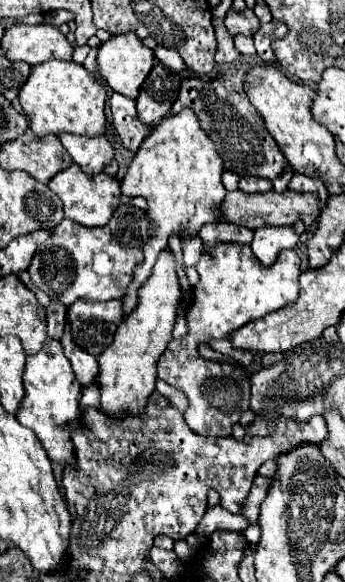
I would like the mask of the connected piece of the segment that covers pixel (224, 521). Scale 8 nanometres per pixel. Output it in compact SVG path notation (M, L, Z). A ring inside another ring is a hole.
M216 505L216 507L206 509L206 513L200 519L194 533L208 537L208 535L212 535L214 531L220 531L220 529L222 531L246 531L246 527L248 527L248 521L244 519L244 515L240 515L240 513L234 515L226 509L222 509L220 505Z

